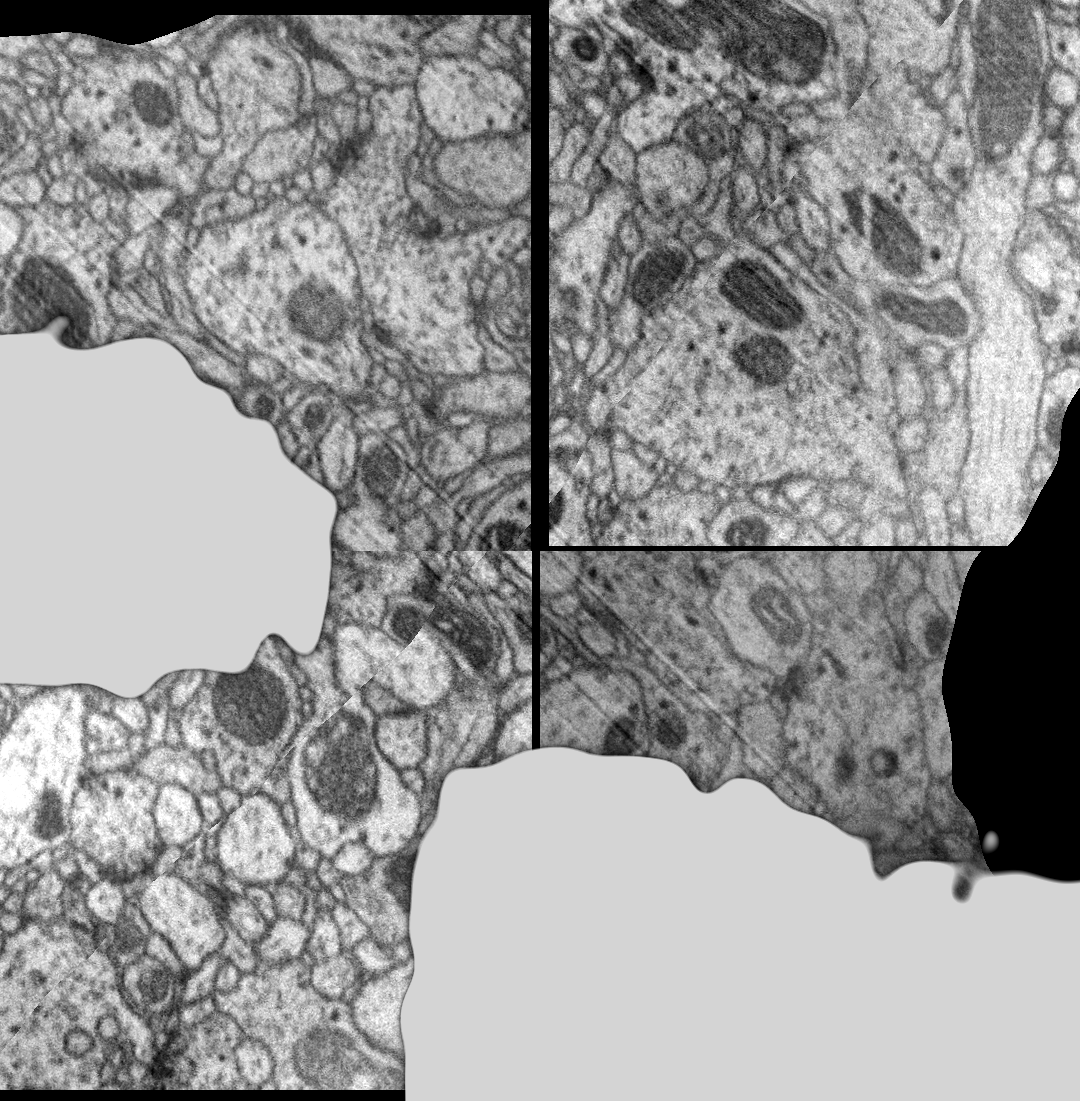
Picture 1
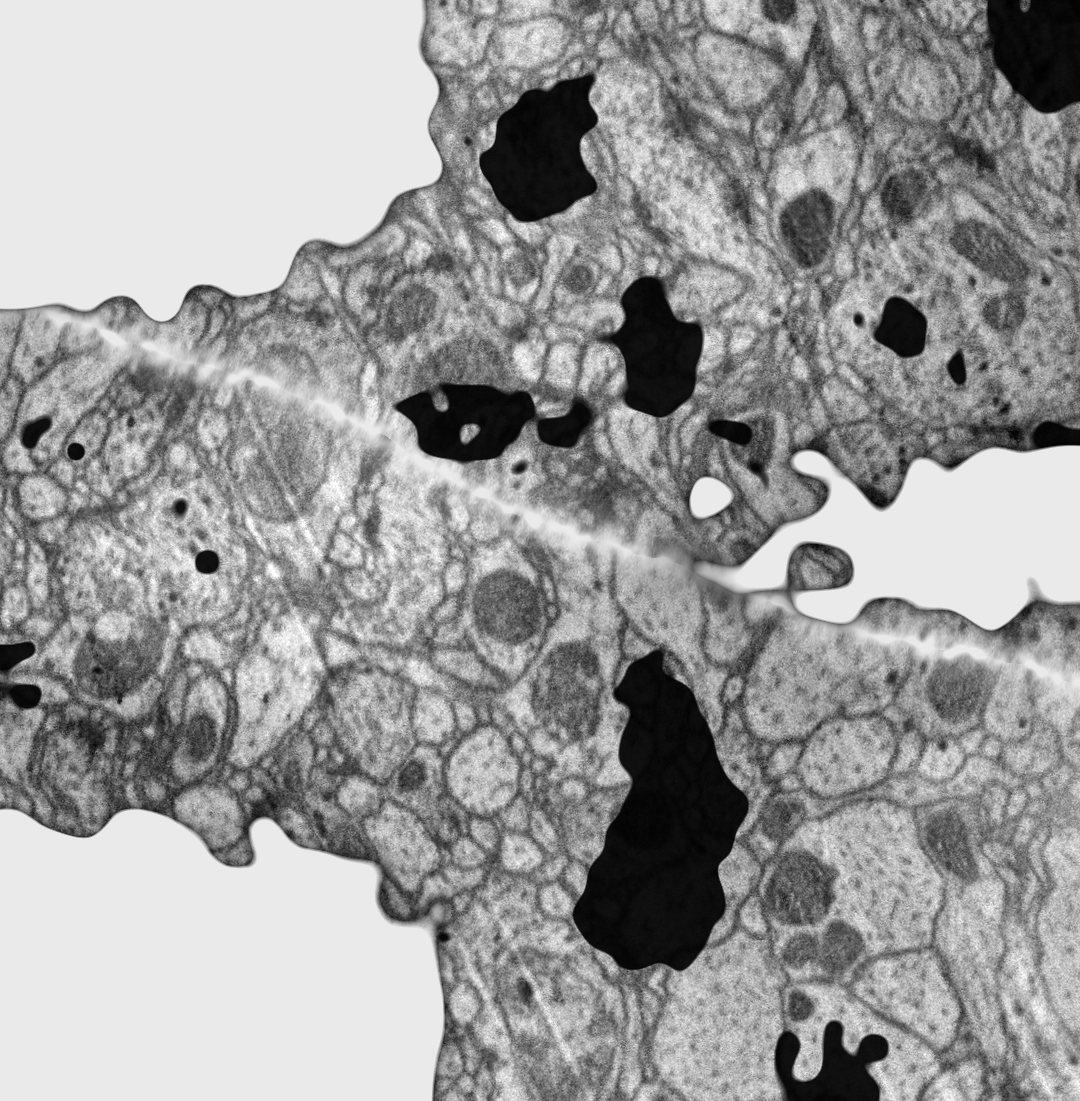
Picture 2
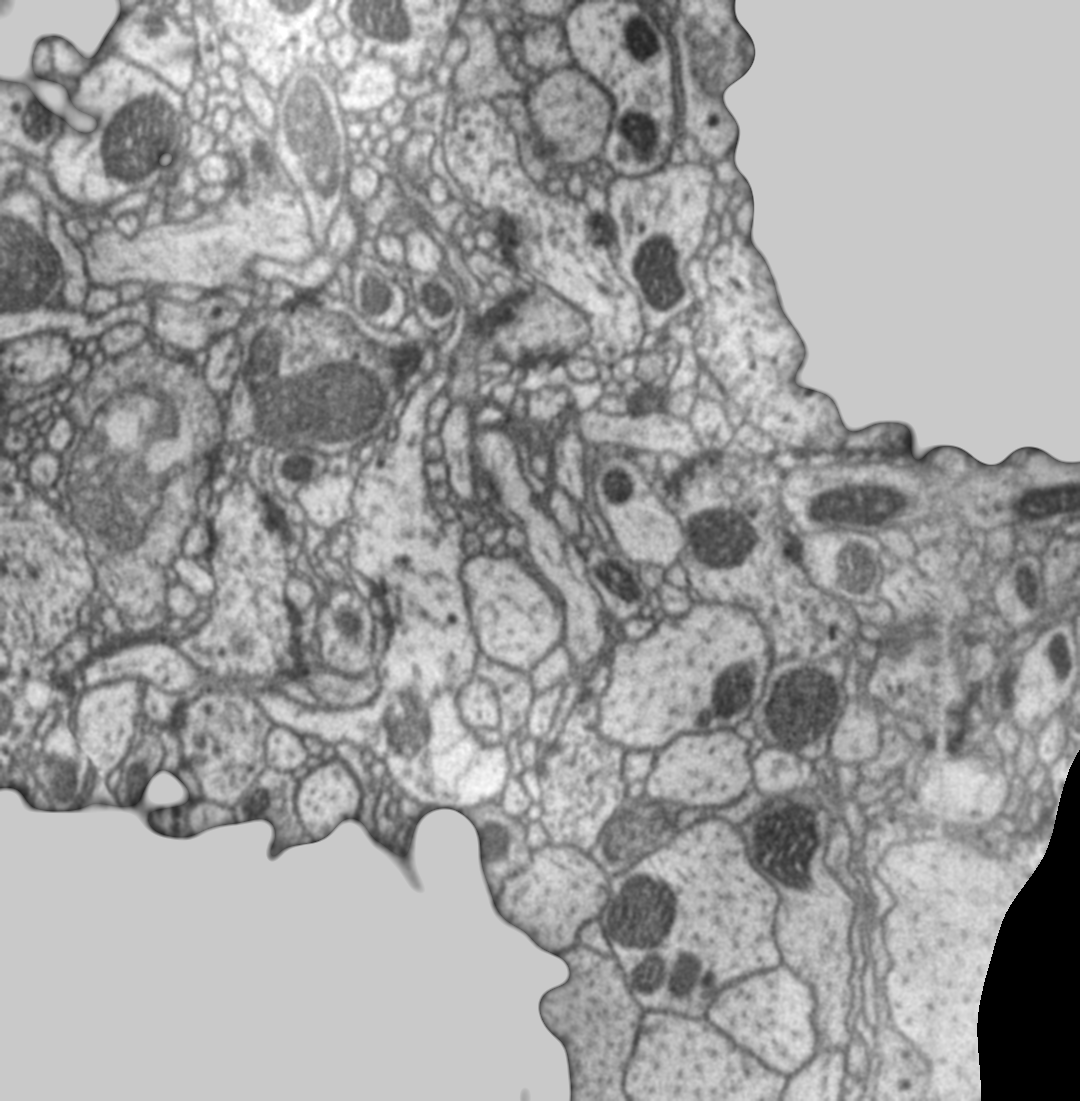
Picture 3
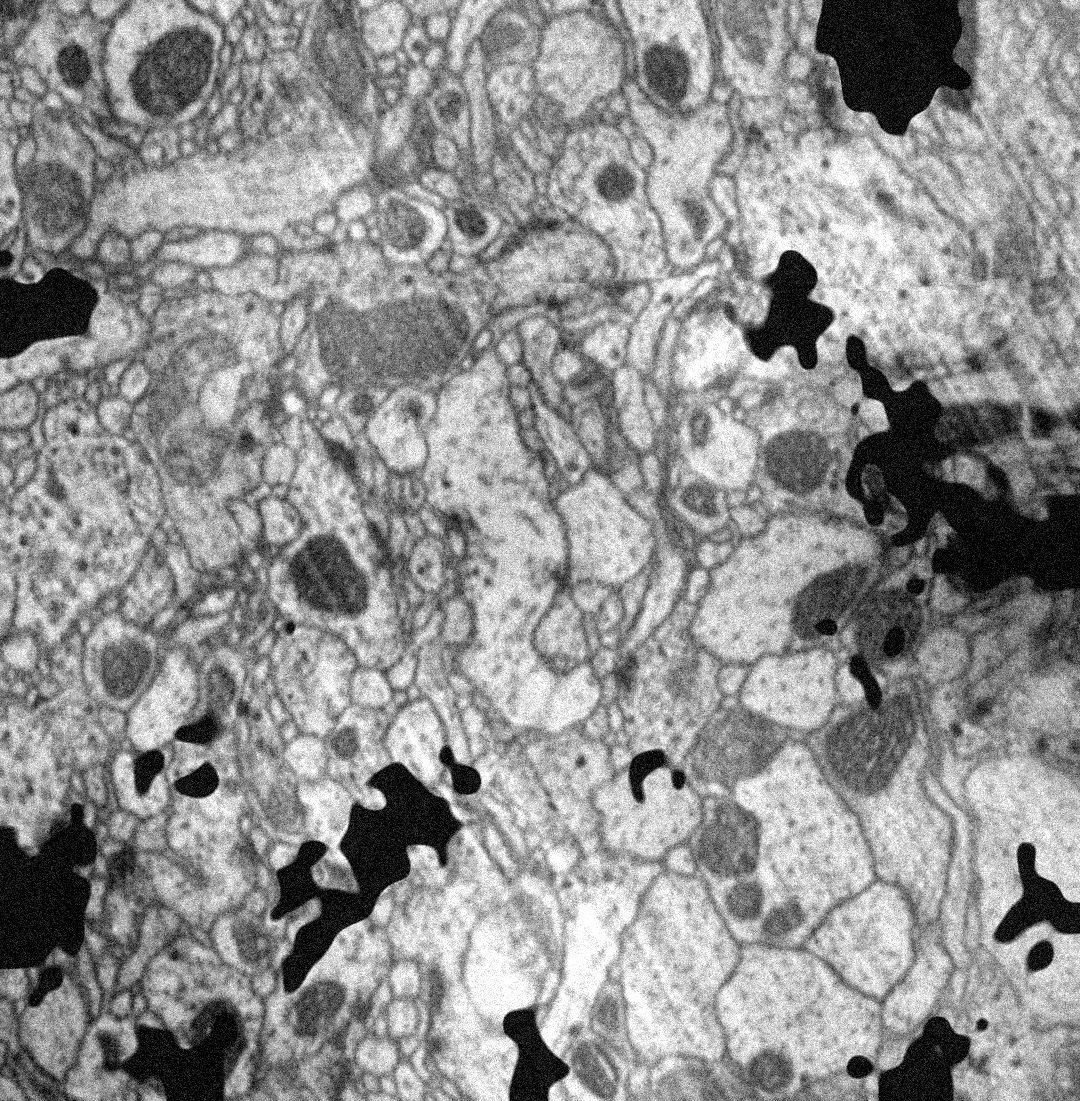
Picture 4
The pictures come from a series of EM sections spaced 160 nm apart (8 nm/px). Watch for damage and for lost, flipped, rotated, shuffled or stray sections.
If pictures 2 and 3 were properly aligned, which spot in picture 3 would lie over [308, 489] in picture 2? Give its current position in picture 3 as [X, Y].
[149, 516]

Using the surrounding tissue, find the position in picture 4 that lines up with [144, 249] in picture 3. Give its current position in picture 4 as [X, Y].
[179, 188]

